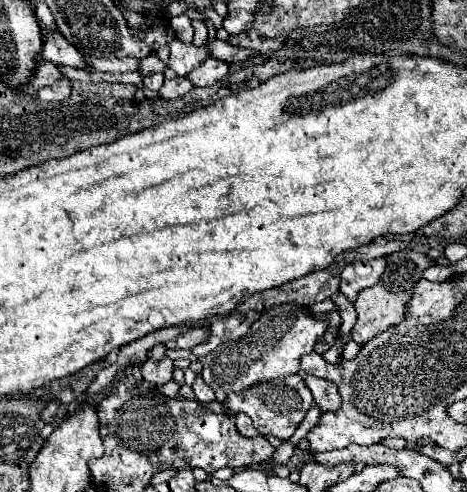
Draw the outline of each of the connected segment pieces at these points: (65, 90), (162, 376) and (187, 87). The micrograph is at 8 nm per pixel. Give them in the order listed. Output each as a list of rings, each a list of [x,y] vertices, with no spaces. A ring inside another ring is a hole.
[[[63,75],[57,83],[41,87],[37,91],[37,97],[41,97],[43,101],[61,101],[61,99],[69,97],[69,93],[71,93],[71,81],[67,75]]]
[[[165,357],[163,361],[147,359],[141,365],[141,373],[143,373],[145,381],[149,381],[153,385],[165,385],[173,379],[173,361],[169,357]]]
[[[175,77],[175,79],[165,79],[163,87],[157,91],[161,99],[177,99],[181,95],[185,95],[187,91],[191,91],[193,85],[187,81],[187,79],[181,79],[181,77]]]

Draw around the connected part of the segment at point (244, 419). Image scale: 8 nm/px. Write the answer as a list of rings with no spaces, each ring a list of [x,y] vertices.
[[[237,413],[235,415],[235,425],[237,425],[237,431],[243,433],[245,437],[257,437],[259,435],[259,431],[253,425],[253,421],[245,413]]]

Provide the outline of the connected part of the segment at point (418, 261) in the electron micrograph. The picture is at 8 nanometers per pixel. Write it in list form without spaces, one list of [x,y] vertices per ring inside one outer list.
[[[399,251],[389,257],[389,265],[387,265],[385,273],[381,275],[381,281],[377,285],[373,285],[371,289],[359,291],[359,295],[353,303],[355,311],[357,311],[357,323],[351,329],[351,339],[357,345],[365,345],[375,335],[387,331],[393,325],[399,325],[405,319],[407,303],[413,295],[413,287],[423,277],[423,271],[427,267],[429,267],[427,257],[417,251]]]

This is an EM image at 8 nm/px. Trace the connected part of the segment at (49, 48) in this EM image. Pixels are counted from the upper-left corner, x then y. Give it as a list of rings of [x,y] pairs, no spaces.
[[[43,29],[43,51],[41,53],[47,61],[69,65],[75,69],[85,65],[83,55],[69,41],[65,41],[65,37],[61,37],[59,31]]]

